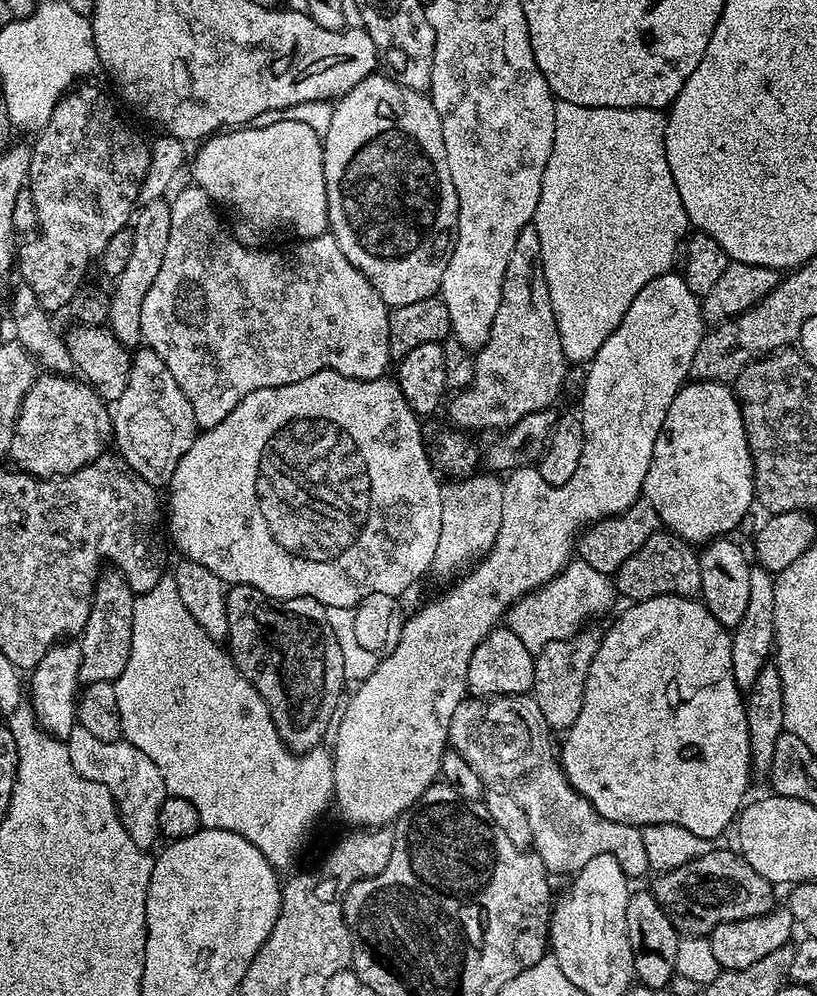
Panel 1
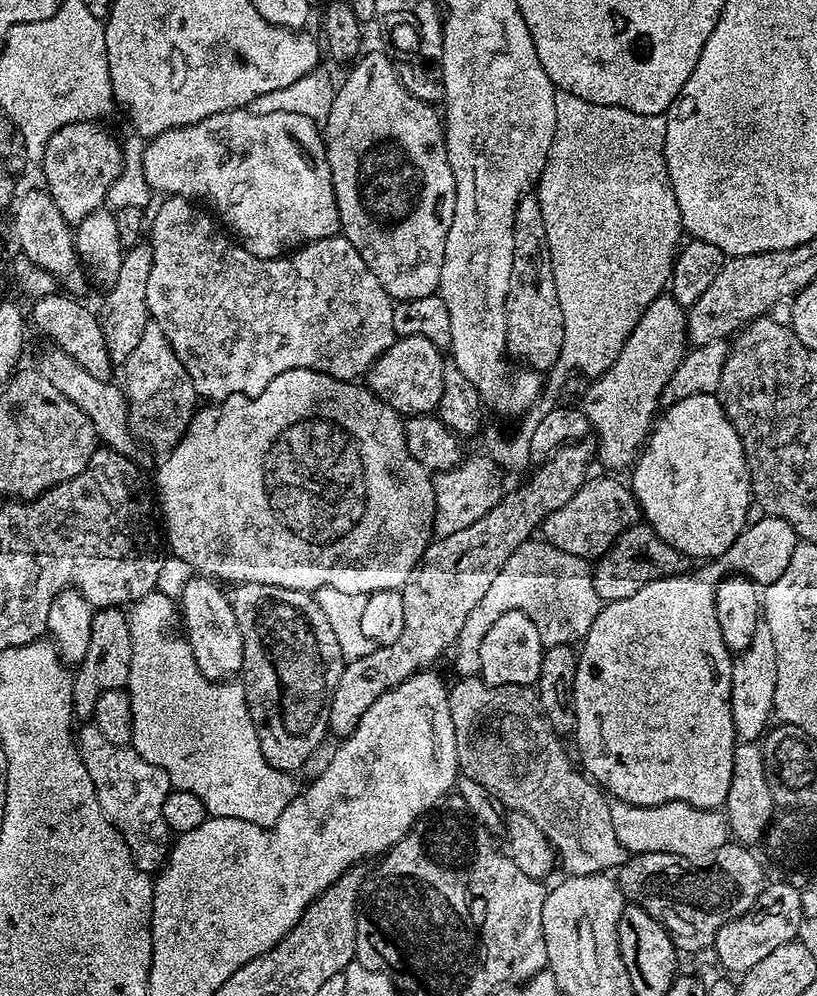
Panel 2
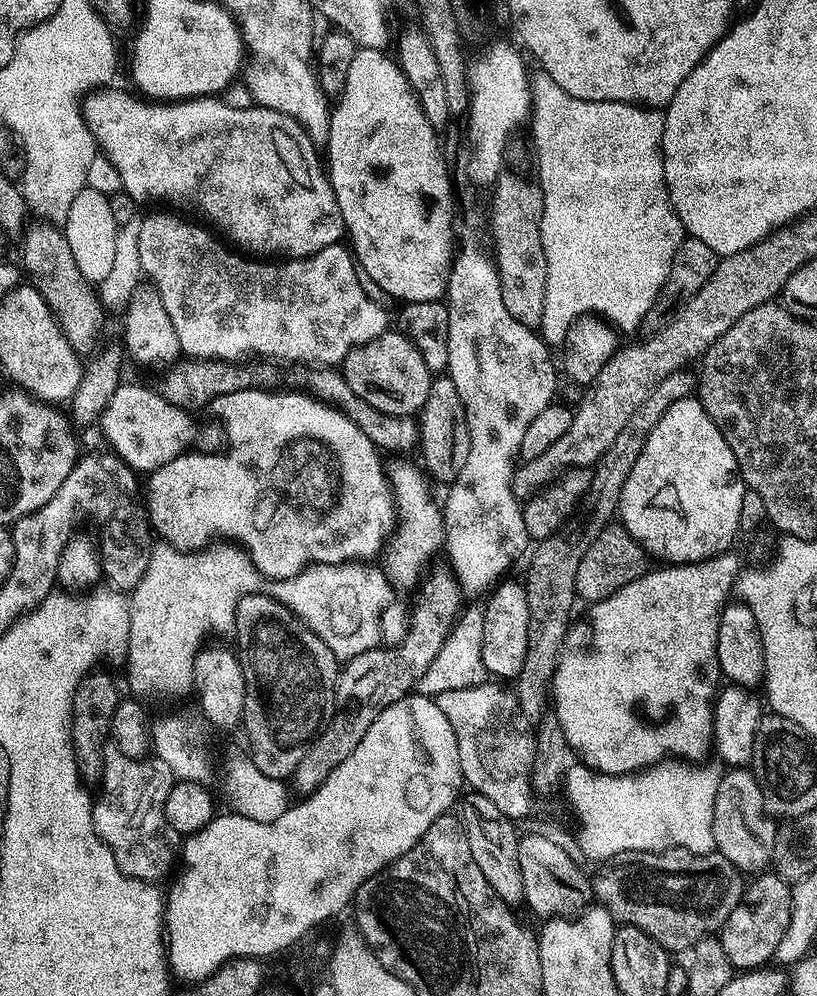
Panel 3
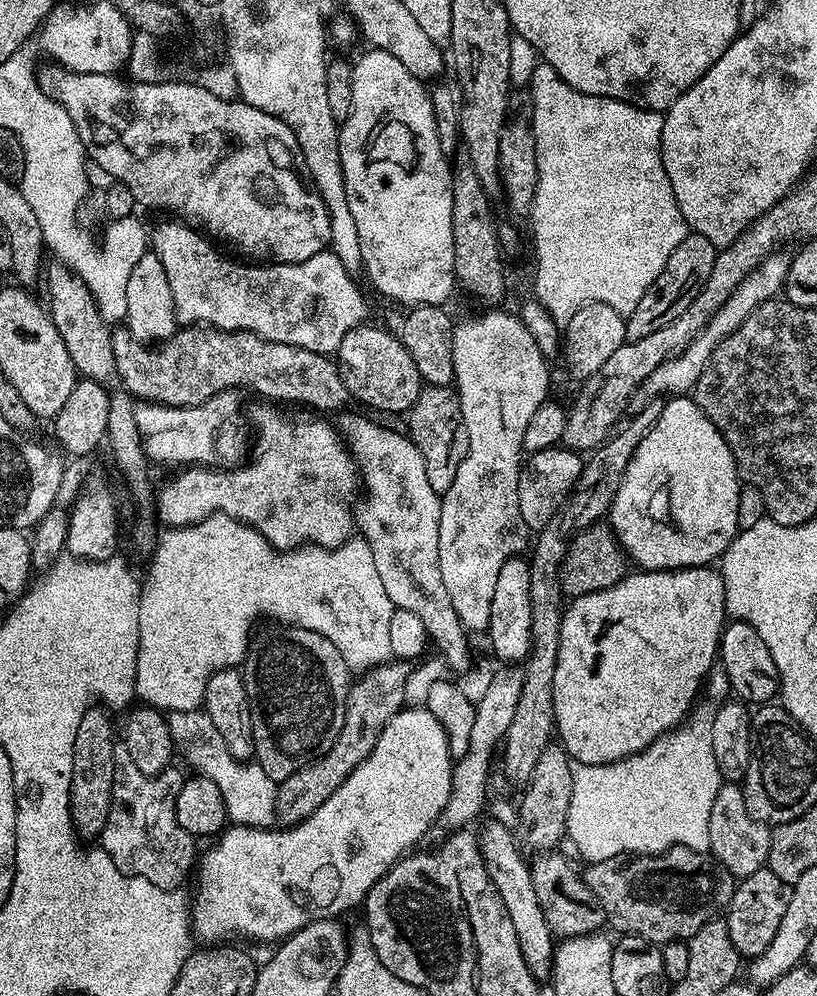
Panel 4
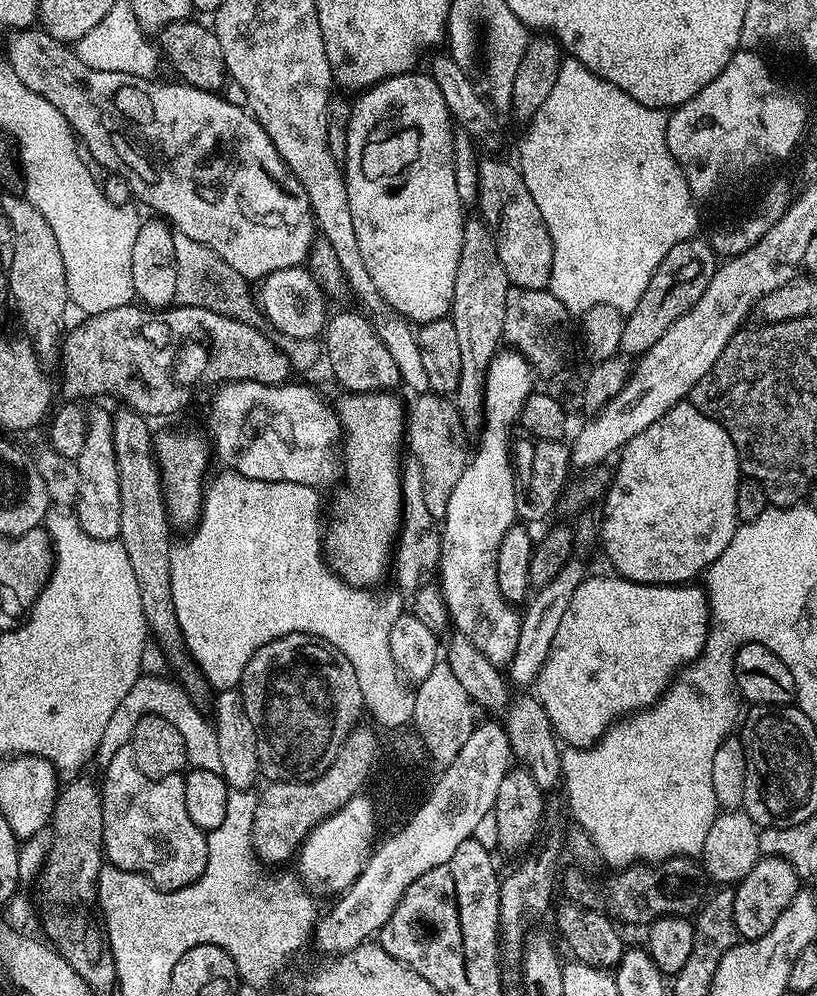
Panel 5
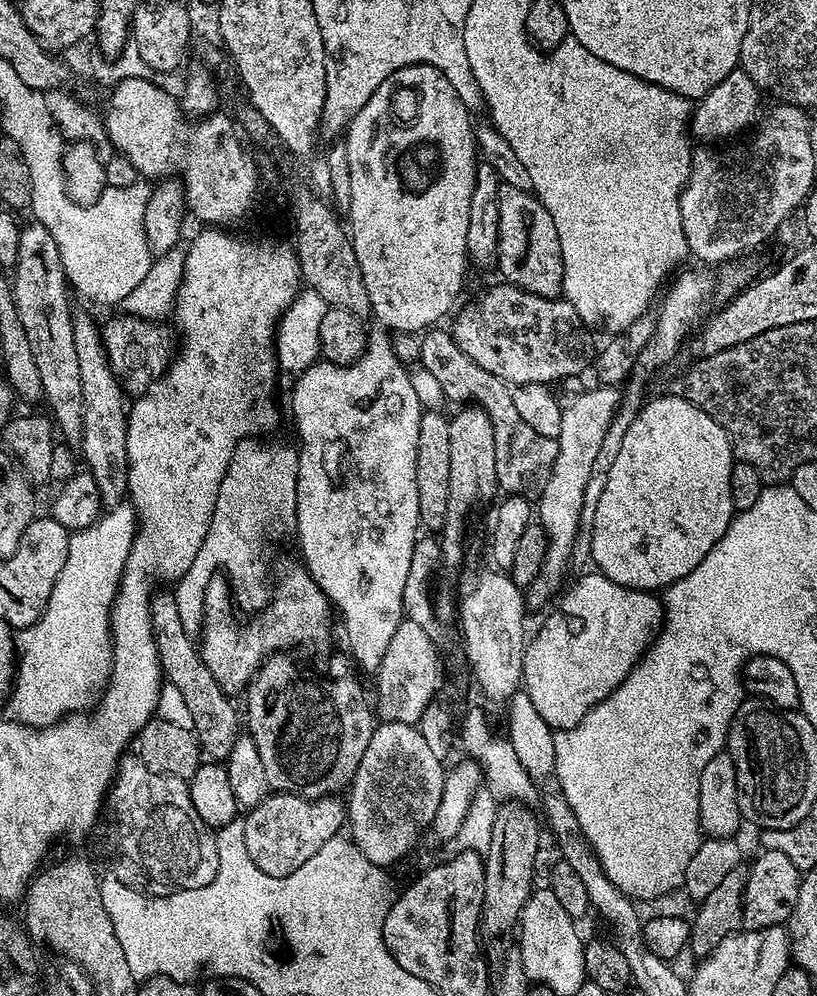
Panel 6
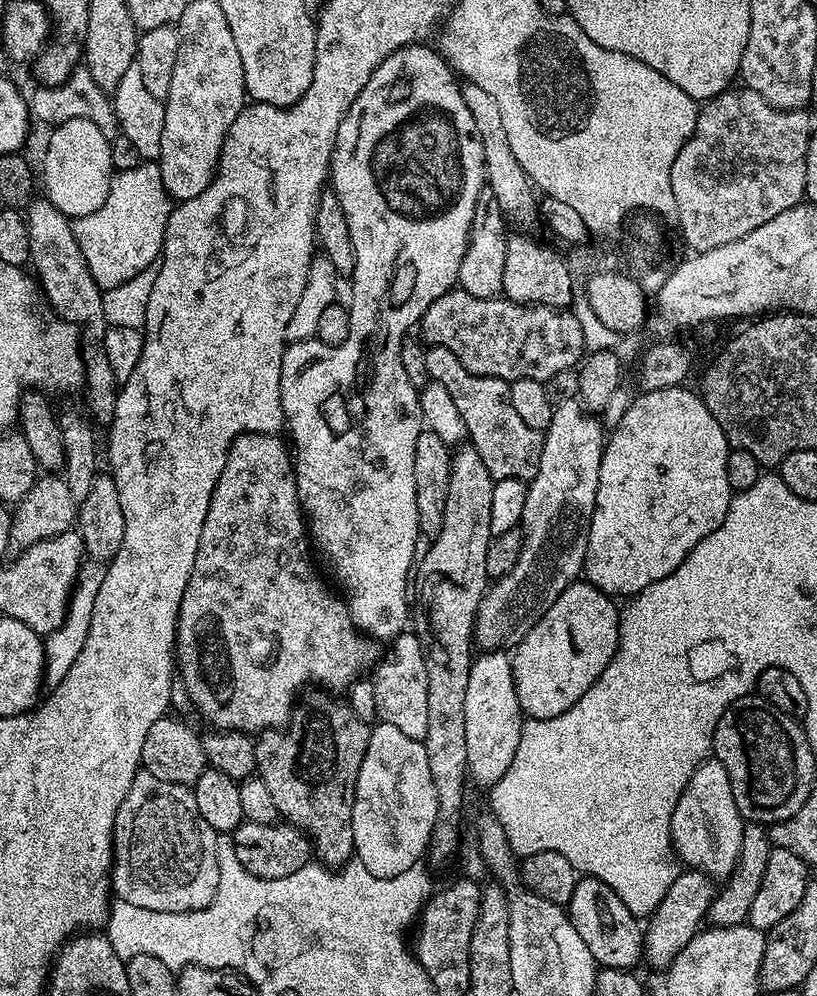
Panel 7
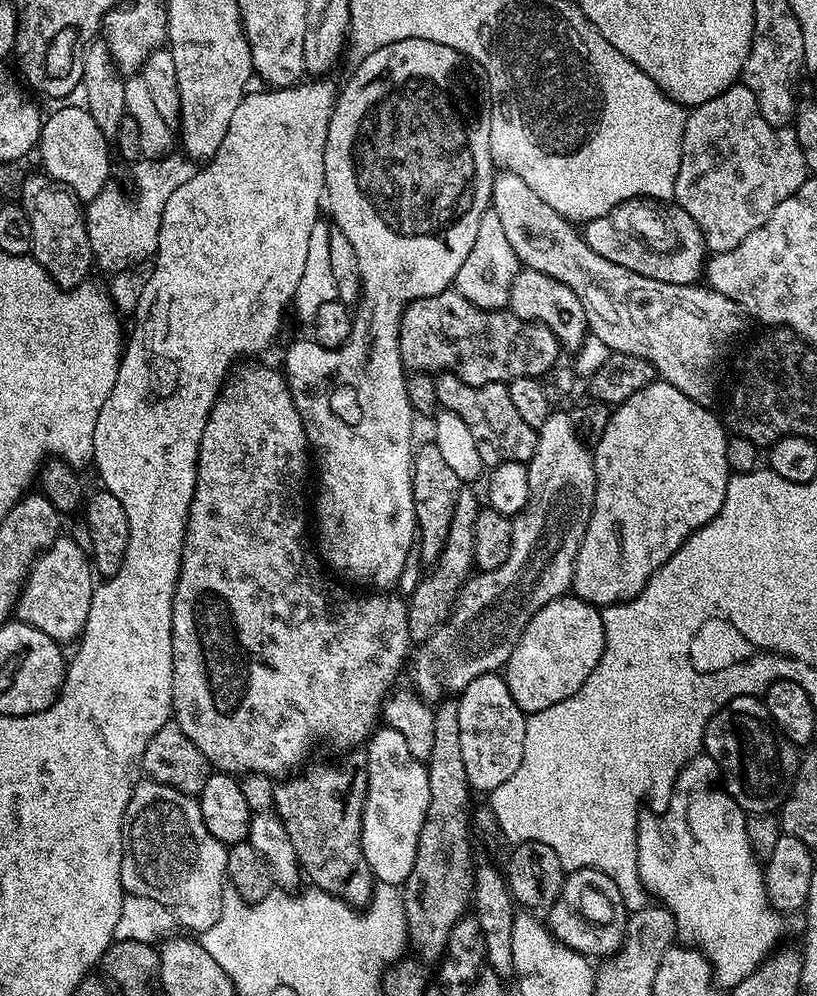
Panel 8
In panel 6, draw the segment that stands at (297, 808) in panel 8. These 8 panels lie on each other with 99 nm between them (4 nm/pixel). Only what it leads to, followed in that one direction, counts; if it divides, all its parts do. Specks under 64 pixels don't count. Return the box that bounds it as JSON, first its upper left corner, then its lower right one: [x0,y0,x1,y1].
[246,650,377,798]

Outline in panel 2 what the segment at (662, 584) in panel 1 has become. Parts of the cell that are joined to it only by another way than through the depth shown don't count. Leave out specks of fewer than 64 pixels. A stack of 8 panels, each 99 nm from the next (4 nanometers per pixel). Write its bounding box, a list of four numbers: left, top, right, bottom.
[592,522,689,602]

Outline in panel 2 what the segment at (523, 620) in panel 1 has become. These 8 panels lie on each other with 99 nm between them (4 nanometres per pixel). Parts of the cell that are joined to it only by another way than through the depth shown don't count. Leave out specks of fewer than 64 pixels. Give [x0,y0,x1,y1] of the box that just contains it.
[454,538,604,678]

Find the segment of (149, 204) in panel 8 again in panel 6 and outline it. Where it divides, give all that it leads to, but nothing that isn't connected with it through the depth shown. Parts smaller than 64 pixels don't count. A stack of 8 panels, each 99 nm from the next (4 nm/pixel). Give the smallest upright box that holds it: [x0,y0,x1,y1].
[30,176,154,305]

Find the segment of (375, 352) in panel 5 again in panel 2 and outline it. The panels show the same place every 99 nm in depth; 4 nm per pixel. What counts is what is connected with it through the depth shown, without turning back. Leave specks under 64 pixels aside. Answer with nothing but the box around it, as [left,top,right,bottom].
[366,336,445,417]

